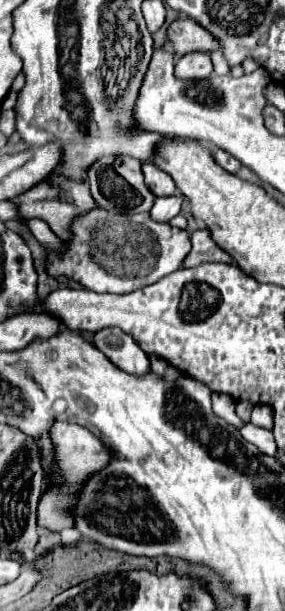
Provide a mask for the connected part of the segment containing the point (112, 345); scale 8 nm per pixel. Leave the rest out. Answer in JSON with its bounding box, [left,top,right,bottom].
[95,328,153,376]

